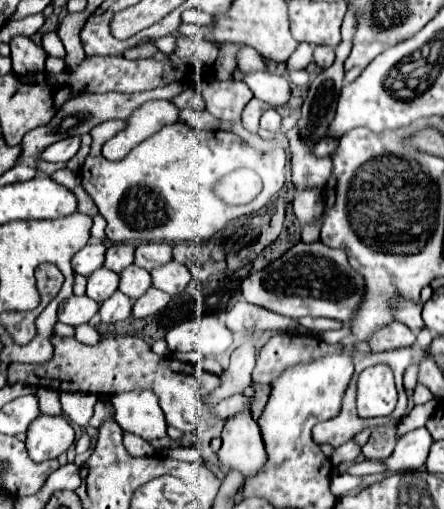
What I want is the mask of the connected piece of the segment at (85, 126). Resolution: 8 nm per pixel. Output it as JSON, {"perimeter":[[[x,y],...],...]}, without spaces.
{"perimeter":[[[173,82],[173,84],[167,84],[167,86],[161,86],[161,88],[153,88],[153,90],[145,90],[145,92],[135,92],[135,94],[121,94],[121,92],[105,92],[105,94],[89,94],[89,92],[83,92],[71,100],[67,100],[59,112],[53,116],[53,120],[47,124],[47,126],[41,126],[41,128],[33,128],[25,140],[23,140],[23,154],[21,158],[31,158],[31,156],[37,156],[41,150],[45,150],[49,144],[53,142],[59,142],[61,138],[69,138],[69,136],[81,136],[85,132],[89,132],[91,128],[95,128],[97,124],[101,122],[107,122],[107,120],[127,120],[133,110],[137,110],[139,106],[143,106],[145,102],[149,100],[173,100],[177,93],[182,93],[182,89],[187,89],[181,82]]]}

